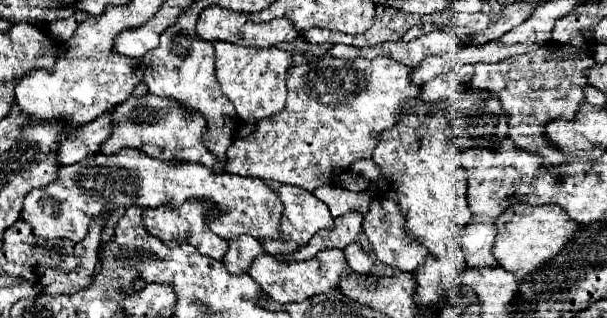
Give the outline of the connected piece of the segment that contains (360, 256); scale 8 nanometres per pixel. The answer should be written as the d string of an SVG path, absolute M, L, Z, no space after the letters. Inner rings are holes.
M356 242L356 244L350 244L348 248L346 248L346 260L350 262L350 267L357 273L366 274L369 273L374 260L372 260L372 256Z

